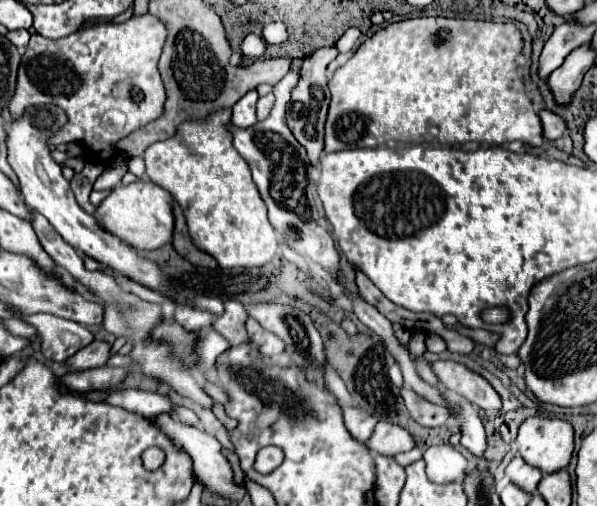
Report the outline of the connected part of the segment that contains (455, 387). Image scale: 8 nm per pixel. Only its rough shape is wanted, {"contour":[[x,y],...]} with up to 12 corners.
{"contour":[[433,361],[447,391],[487,411],[501,397],[481,375],[455,361]]}

